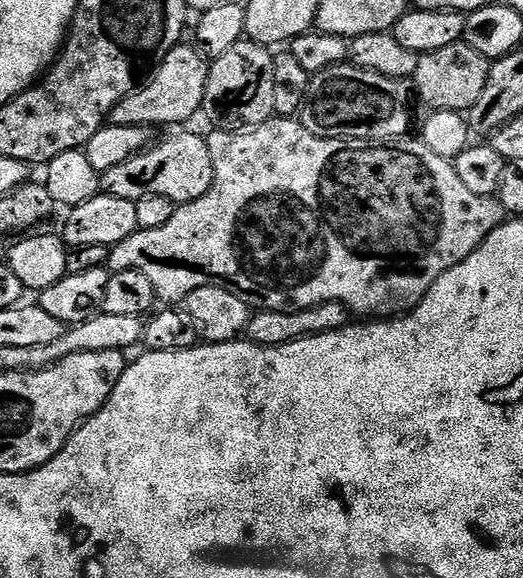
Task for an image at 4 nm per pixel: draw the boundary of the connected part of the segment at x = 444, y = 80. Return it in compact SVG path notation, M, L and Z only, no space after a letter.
M464 40L456 41L451 43L451 47L443 47L440 51L420 54L411 85L416 96L417 93L421 96L422 103L430 105L430 110L446 109L465 113L479 103L479 95L483 95L483 87L487 87L490 64L489 58L479 55L479 51L465 44Z

